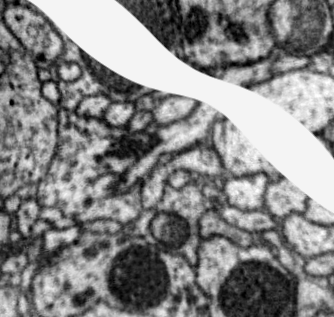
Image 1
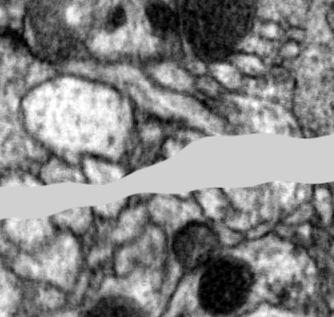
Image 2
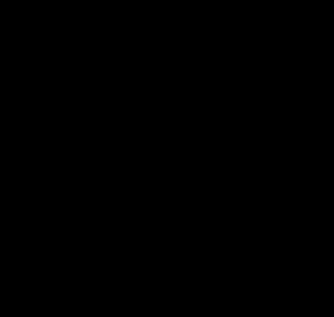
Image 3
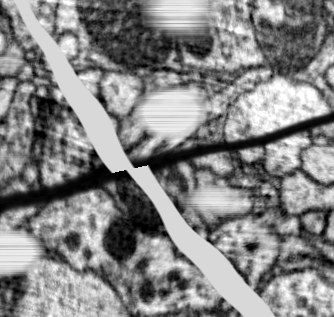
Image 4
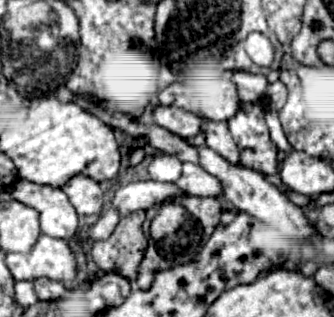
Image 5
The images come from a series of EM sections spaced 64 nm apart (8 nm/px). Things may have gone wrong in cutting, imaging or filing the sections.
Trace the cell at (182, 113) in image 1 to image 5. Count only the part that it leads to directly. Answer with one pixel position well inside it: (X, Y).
(185, 125)

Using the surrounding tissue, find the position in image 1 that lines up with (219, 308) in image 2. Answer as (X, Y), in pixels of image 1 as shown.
(148, 300)

